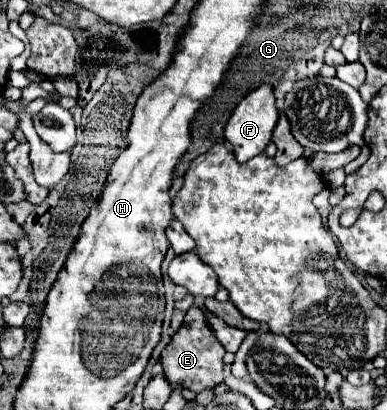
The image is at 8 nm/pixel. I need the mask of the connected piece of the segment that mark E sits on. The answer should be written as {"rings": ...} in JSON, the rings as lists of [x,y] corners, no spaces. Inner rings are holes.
{"rings":[[[194,304],[188,310],[184,324],[172,336],[170,344],[162,350],[162,356],[160,356],[168,382],[182,384],[182,386],[190,388],[192,392],[202,392],[204,388],[214,388],[214,386],[222,384],[222,378],[224,378],[222,376],[222,370],[224,370],[222,356],[226,354],[226,350],[214,338],[214,332],[210,332],[210,326],[206,326],[206,314],[202,314],[202,310],[204,308],[200,304]]]}

